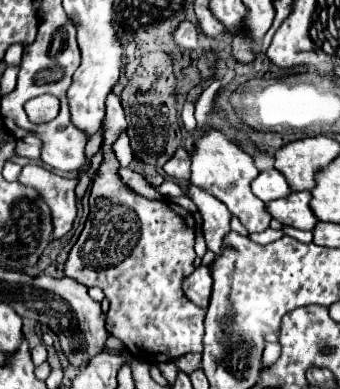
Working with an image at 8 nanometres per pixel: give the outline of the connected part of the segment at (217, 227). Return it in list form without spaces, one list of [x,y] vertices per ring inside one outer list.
[[[188,184],[188,196],[192,198],[198,212],[202,214],[204,220],[202,232],[206,238],[206,246],[218,254],[222,246],[222,238],[230,232],[230,218],[232,218],[230,210],[226,210],[226,206],[218,202],[218,198],[206,194],[206,190],[198,190],[198,186],[194,184]]]

